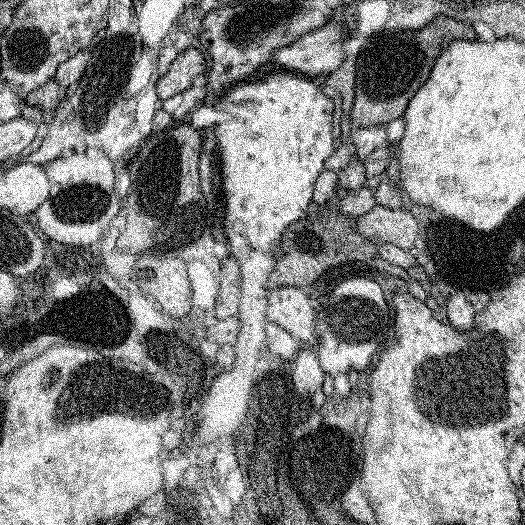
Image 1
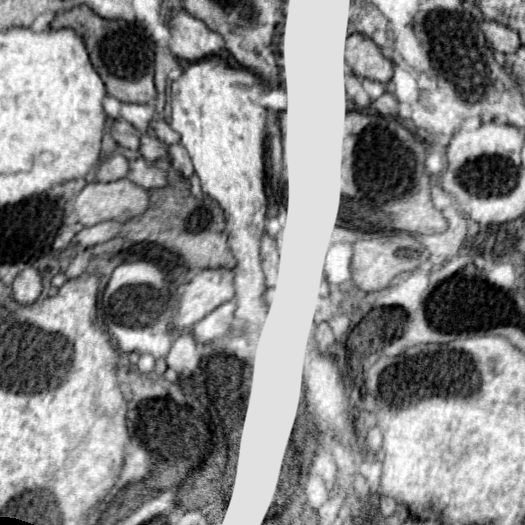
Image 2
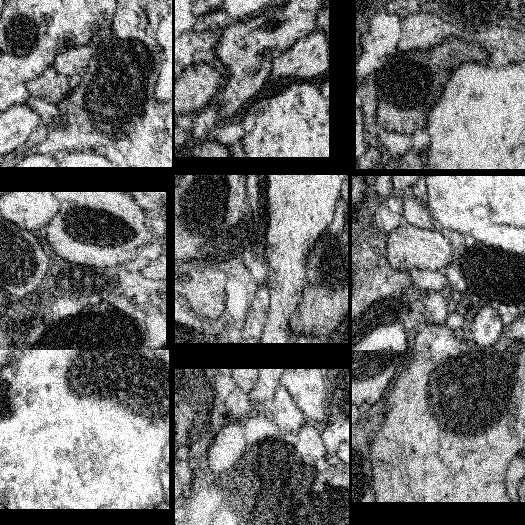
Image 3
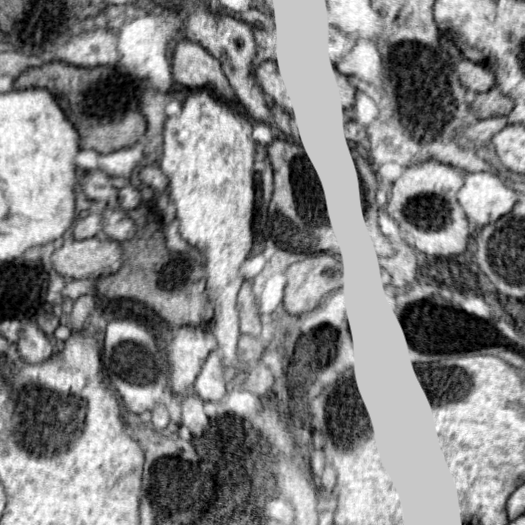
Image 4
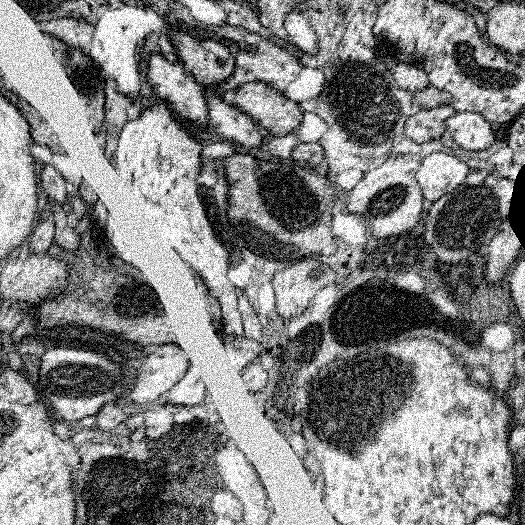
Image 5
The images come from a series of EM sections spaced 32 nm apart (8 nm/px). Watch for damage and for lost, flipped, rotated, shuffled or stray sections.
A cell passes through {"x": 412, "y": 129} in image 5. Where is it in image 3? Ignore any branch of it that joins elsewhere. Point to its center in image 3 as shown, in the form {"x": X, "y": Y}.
{"x": 50, "y": 111}

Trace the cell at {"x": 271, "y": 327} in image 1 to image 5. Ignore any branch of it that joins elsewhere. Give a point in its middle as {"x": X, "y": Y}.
{"x": 189, "y": 390}

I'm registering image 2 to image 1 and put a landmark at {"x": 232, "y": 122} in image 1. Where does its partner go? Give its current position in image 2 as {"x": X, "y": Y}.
{"x": 254, "y": 106}

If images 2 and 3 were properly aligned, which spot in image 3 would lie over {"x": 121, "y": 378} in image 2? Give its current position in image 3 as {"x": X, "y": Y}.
{"x": 375, "y": 427}

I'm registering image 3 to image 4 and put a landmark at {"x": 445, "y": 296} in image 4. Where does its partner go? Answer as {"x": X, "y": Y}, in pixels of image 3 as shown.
{"x": 95, "y": 302}

